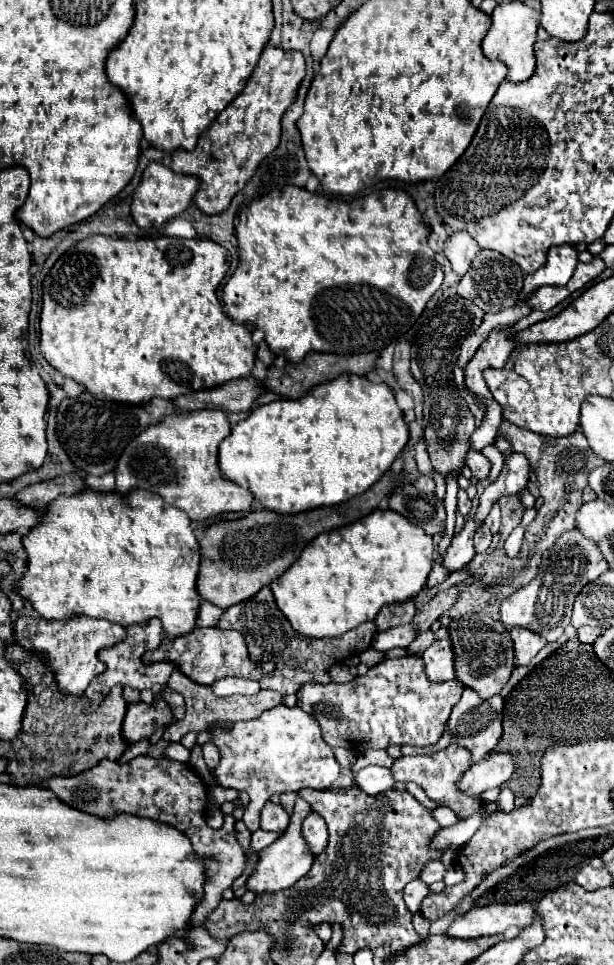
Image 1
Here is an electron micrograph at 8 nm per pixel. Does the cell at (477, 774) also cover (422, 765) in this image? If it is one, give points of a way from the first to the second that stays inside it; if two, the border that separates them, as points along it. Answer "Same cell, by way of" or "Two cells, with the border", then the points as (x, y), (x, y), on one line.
Two cells, with the border (472, 763), (472, 766), (461, 778), (458, 787), (460, 791), (464, 792), (464, 795), (482, 797)

